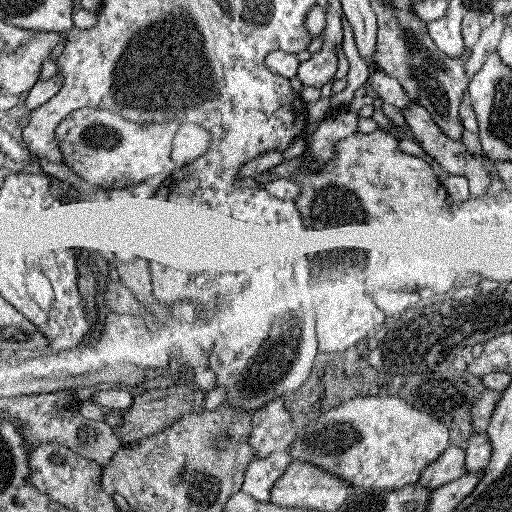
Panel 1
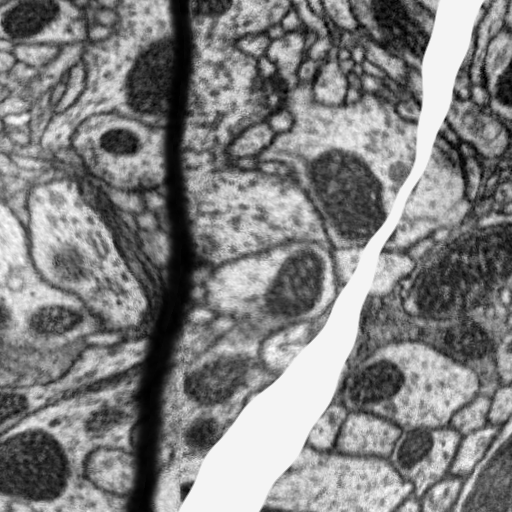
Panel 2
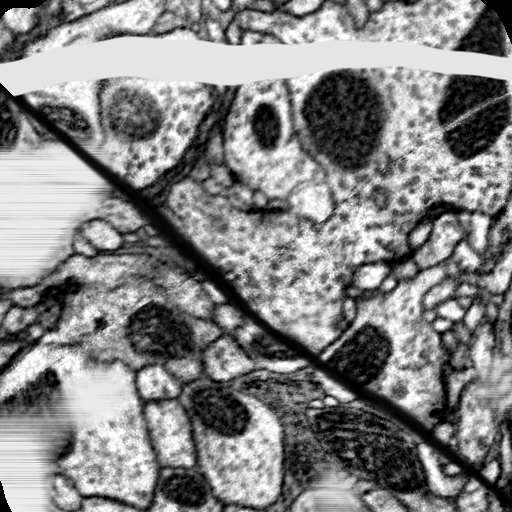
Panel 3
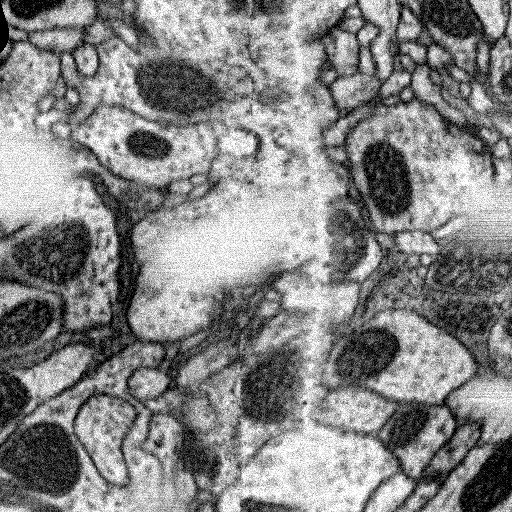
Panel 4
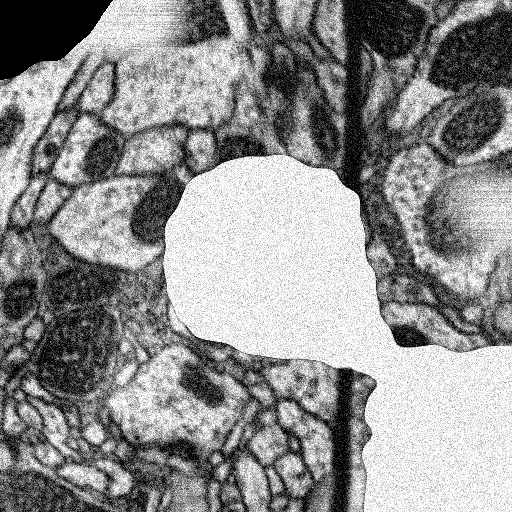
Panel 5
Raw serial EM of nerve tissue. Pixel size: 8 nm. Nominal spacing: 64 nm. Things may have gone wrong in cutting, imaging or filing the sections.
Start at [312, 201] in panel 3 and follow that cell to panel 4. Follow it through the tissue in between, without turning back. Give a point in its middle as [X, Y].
[239, 143]

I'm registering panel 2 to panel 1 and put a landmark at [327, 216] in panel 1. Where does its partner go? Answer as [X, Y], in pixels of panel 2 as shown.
[338, 189]

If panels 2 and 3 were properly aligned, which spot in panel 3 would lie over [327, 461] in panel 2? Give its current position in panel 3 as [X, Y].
[130, 405]

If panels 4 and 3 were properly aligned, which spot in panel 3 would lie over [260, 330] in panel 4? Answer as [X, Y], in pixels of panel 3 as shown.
[200, 294]

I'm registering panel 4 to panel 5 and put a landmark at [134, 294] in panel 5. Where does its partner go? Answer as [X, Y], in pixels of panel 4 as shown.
[406, 290]

